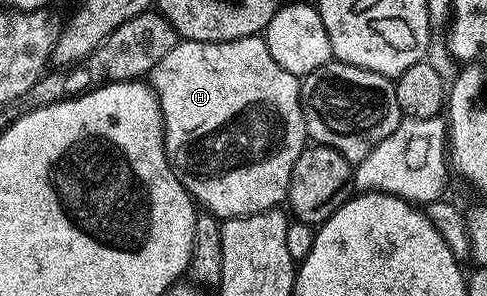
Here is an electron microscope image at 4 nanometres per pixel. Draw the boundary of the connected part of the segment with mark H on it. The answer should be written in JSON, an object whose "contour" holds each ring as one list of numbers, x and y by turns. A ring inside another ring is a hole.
{"contour":[[262,37,242,38,232,42,188,42,181,40,173,48,173,52,169,52,169,56,165,56,165,60,161,60,161,64,157,64,151,69,149,85,159,100,159,110,163,114,163,151,167,154,167,159,177,176,177,180,181,180,184,188,191,193,192,199,206,213,213,214,220,220,226,220,241,216,253,216,257,212,274,210,286,203,289,176,293,172,293,164,297,164,297,156,301,156,301,152,309,142,303,105,299,95,301,78,300,75,293,72,285,72,285,68,281,68,281,64,277,64,277,60,273,60,267,43]]}

